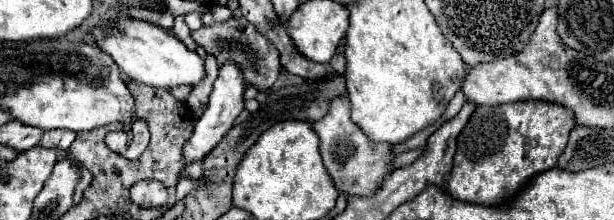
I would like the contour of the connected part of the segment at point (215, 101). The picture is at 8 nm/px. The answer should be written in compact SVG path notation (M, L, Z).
M226 64L220 68L220 74L218 74L218 80L214 82L214 90L210 94L210 104L206 108L206 112L202 114L202 118L198 118L196 126L194 126L194 132L192 132L192 138L186 142L184 146L184 162L186 164L194 164L198 160L202 160L220 140L222 136L230 130L230 126L234 124L234 120L240 116L240 112L244 110L244 80L242 80L242 72L238 70L236 64Z

